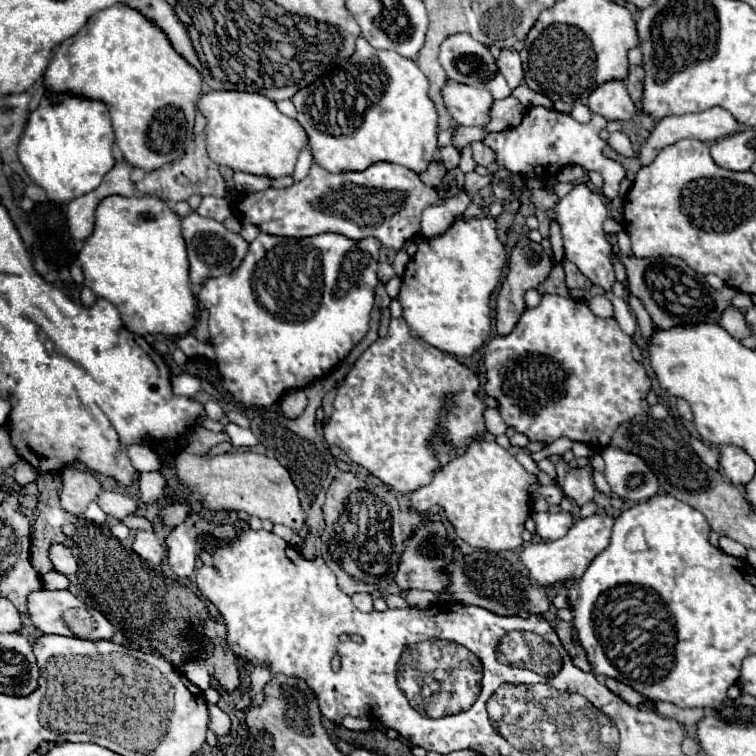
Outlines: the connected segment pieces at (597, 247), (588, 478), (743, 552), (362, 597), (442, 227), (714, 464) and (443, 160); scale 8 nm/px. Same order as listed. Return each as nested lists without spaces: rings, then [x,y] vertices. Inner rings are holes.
[[[577,184],[567,196],[563,196],[553,208],[557,222],[561,226],[561,236],[565,244],[565,258],[573,262],[583,276],[593,280],[595,286],[601,286],[607,294],[611,294],[611,284],[615,282],[615,270],[609,262],[611,244],[605,238],[603,222],[607,220],[607,206],[601,194],[591,192],[585,184]]]
[[[573,466],[567,472],[561,490],[577,506],[585,506],[587,502],[591,502],[595,498],[595,484],[593,484],[591,470],[589,468],[577,468],[577,466]]]
[[[719,536],[719,548],[729,554],[729,556],[735,556],[735,558],[745,558],[747,556],[747,548],[727,536]]]
[[[353,594],[351,600],[361,612],[371,612],[373,610],[373,598],[369,594]]]
[[[464,190],[464,203],[451,203],[451,207],[428,207],[421,218],[421,236],[435,238],[445,234],[457,217],[460,217],[470,204]]]
[[[691,438],[691,448],[709,468],[719,468],[719,456],[707,444],[703,444],[699,438]]]
[[[443,146],[443,148],[439,148],[437,162],[443,164],[445,170],[451,170],[451,168],[455,168],[459,164],[459,152],[453,146]]]

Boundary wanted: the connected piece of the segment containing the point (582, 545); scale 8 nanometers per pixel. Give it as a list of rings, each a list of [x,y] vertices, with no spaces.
[[[593,514],[589,518],[579,518],[571,526],[571,530],[559,540],[525,544],[519,558],[521,558],[523,566],[529,570],[529,576],[541,586],[559,584],[565,578],[579,578],[587,570],[587,566],[593,562],[593,558],[609,546],[613,524],[615,524],[615,518],[609,514]]]

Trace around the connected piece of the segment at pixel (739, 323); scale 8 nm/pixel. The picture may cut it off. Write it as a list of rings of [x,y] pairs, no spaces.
[[[733,306],[723,310],[723,314],[719,316],[719,326],[723,326],[737,340],[743,340],[743,338],[749,336],[749,328],[745,326],[743,314],[737,308],[733,308]]]

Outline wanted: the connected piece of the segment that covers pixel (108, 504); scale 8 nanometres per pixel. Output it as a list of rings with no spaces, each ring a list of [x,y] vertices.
[[[105,490],[97,496],[97,504],[109,516],[115,516],[119,520],[129,516],[129,514],[133,514],[137,510],[137,502],[133,498],[127,498],[123,494],[115,494],[115,492],[105,492]]]

